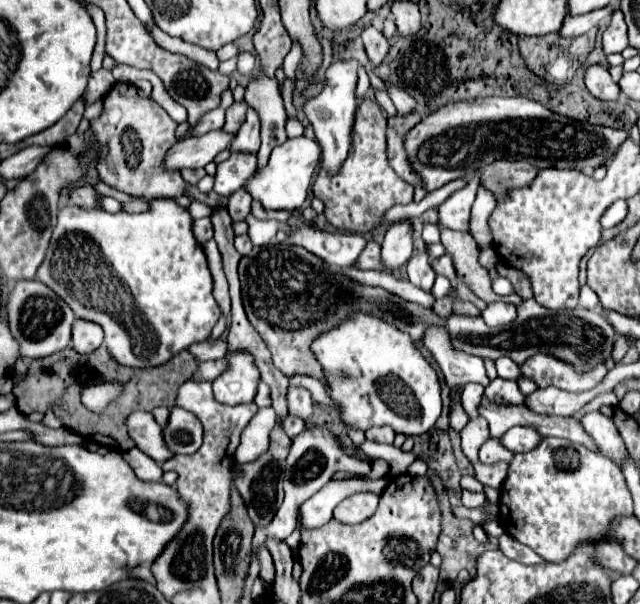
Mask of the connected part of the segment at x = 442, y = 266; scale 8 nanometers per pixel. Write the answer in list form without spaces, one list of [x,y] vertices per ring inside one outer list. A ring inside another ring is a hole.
[[[444,253],[444,255],[438,257],[438,259],[432,259],[430,265],[432,265],[434,273],[438,273],[438,275],[446,275],[446,277],[450,279],[452,287],[458,283],[456,273],[454,273],[454,267],[452,267],[452,257],[448,257],[448,253]]]

